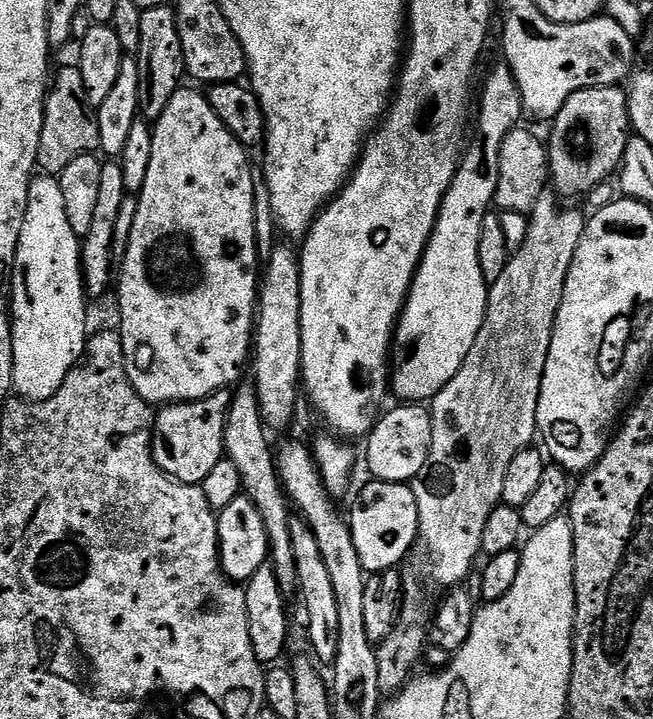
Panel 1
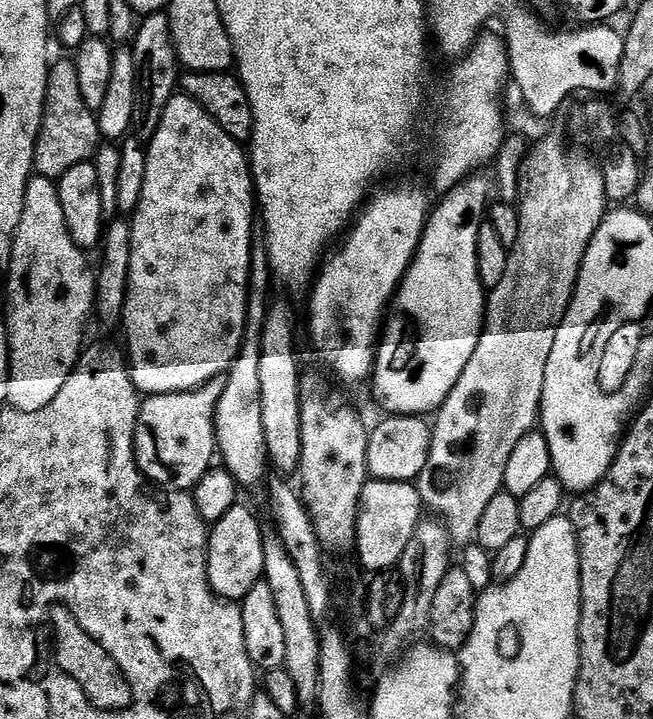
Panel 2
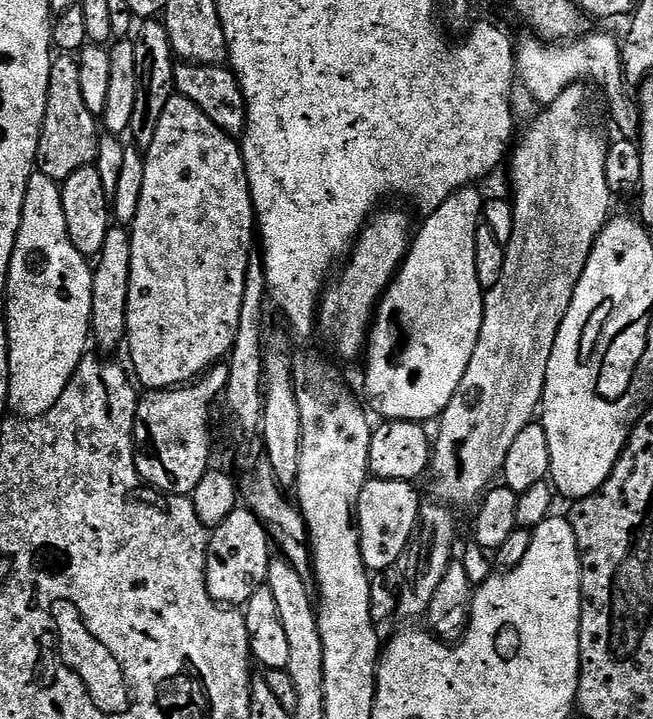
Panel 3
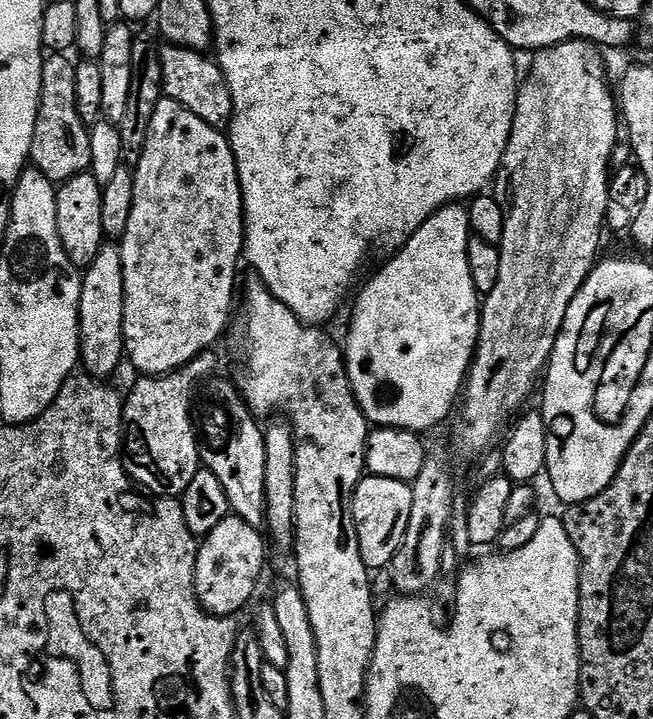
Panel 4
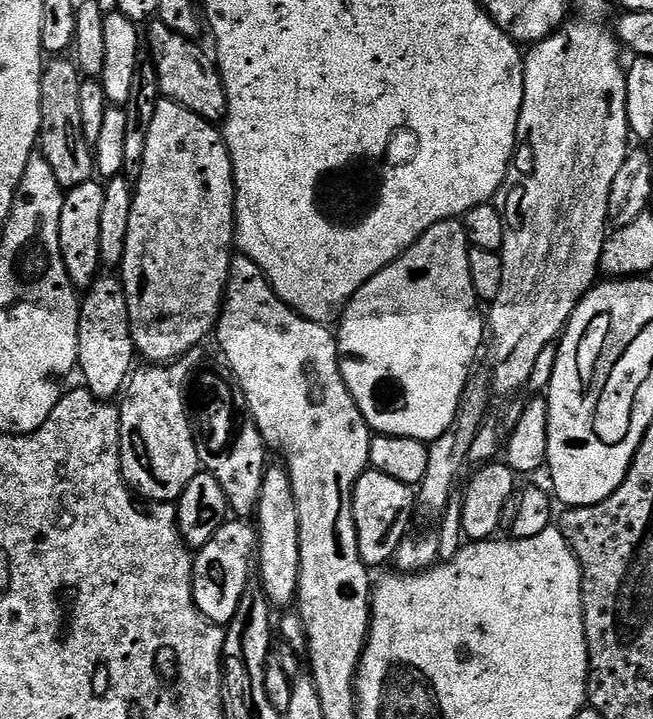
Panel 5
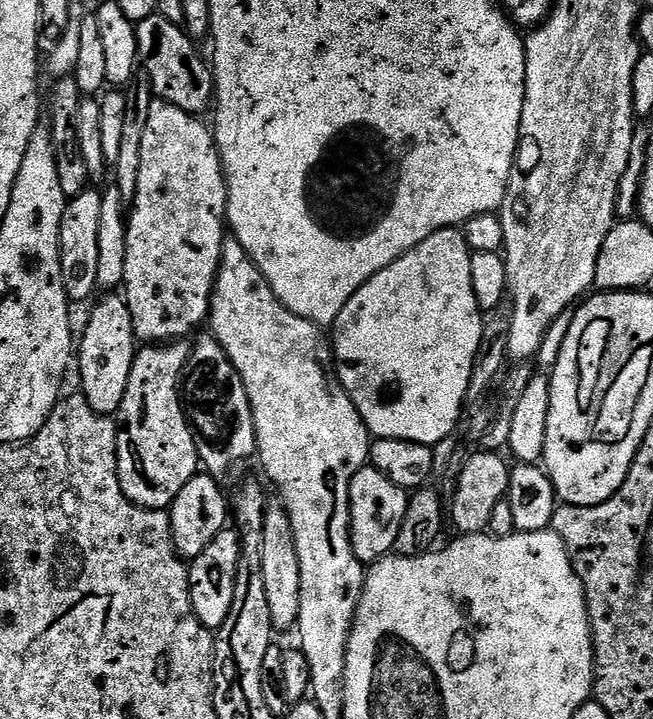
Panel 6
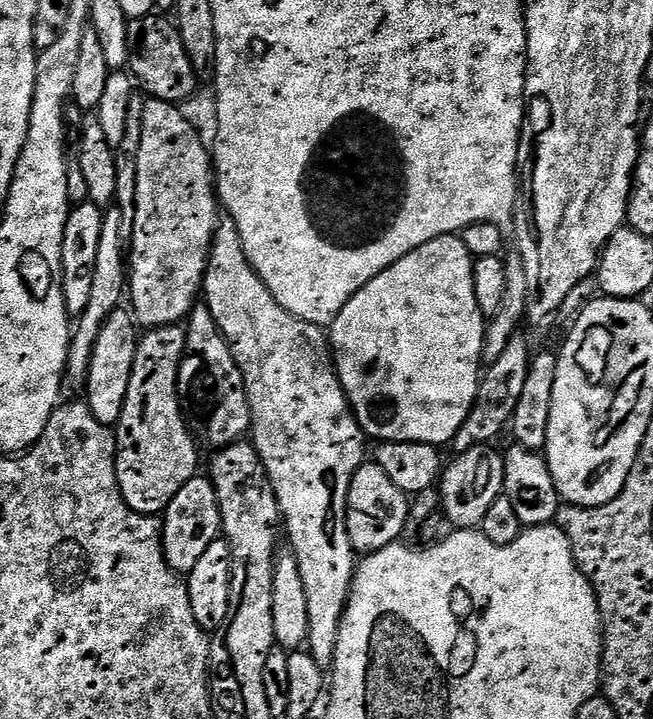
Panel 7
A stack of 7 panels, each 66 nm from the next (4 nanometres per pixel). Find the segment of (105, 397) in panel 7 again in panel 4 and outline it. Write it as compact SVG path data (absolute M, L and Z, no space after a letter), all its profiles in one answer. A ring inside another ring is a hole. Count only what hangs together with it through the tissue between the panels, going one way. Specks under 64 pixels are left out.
M106 242L98 250L98 258L83 273L80 285L82 298L80 299L80 364L87 375L96 377L97 380L107 381L120 368L120 363L125 363L124 351L124 303L126 290L124 289L124 267L120 245L116 242Z

